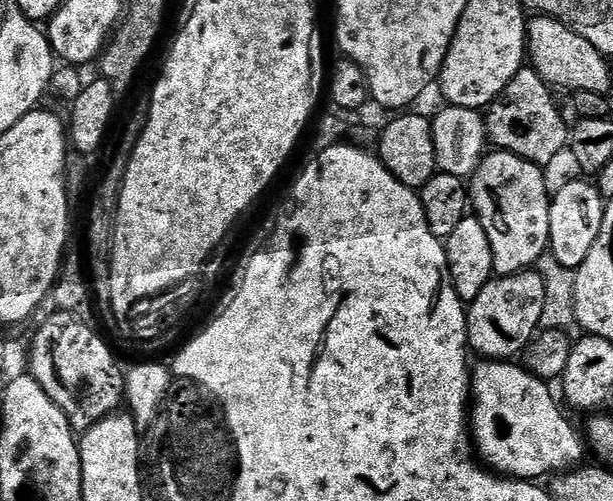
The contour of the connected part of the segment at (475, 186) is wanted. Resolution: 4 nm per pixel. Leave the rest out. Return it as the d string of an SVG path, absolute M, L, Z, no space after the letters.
M486 152L467 185L471 209L491 239L493 271L498 277L532 270L547 252L551 231L551 195L544 183L544 168L519 155Z

